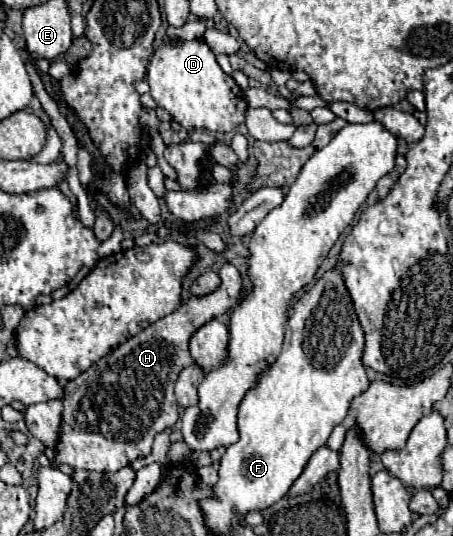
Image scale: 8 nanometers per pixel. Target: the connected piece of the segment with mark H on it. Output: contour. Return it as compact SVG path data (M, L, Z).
M225 264L219 274L223 282L215 292L183 302L175 312L159 318L65 384L65 412L53 466L69 464L71 468L117 472L137 460L139 454L147 456L155 434L177 422L179 406L173 386L179 372L193 364L189 338L203 324L231 310L243 294L243 278L233 264Z

